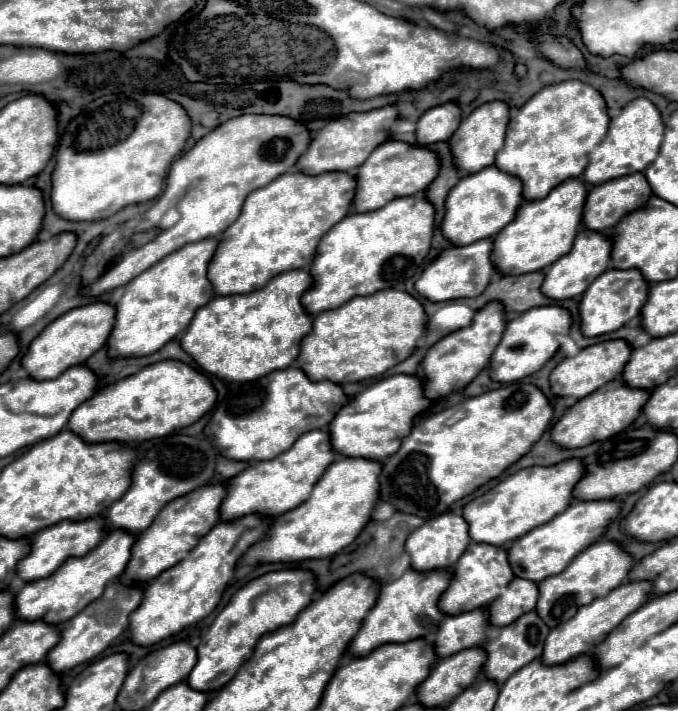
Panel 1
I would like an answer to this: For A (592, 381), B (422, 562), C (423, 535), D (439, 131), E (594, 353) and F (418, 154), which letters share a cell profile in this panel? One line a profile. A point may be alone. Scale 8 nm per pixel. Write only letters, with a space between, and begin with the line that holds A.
A E
B C
D
F

